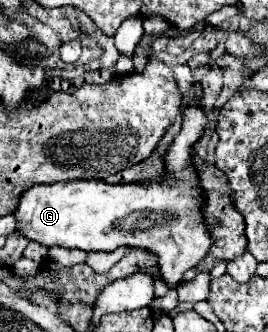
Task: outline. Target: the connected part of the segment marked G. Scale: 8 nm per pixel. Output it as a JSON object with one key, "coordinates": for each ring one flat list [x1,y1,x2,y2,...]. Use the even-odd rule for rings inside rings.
{"coordinates":[[192,100,184,114,182,114,182,128,172,140,164,156,164,170,166,176,162,180,148,180,136,184,106,184,102,180,74,180,64,184,50,184,50,186,32,186,20,198,20,210,16,210,16,232,24,232,34,242,44,246,62,246,62,248,78,248,84,252,112,252,120,246,144,248,158,256,160,280,170,286,178,288,184,282,184,272,196,268,206,256,208,248,212,246,212,236,206,228,202,204,204,204,204,188,200,184,198,172,192,162,194,144,202,138,204,128,208,124,206,114,202,112,200,100]]}

